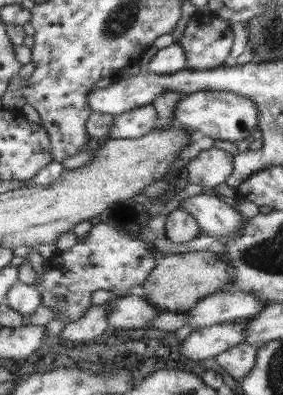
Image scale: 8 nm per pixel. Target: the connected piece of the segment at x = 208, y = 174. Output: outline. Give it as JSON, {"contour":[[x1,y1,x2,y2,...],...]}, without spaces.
{"contour":[[211,147,201,151,195,158,185,163,184,170,188,176,188,182,201,187,215,188,223,184,238,167,238,157]]}

